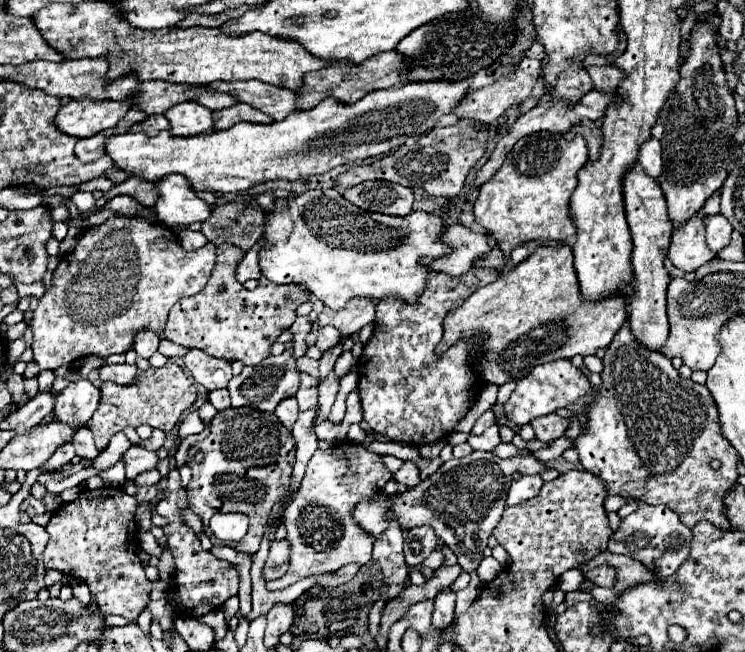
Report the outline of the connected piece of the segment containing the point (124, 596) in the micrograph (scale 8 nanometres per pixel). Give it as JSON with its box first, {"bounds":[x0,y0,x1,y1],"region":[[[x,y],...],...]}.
{"bounds":[44,487,152,621],"region":[[[103,487],[94,491],[84,490],[75,501],[64,505],[48,521],[46,531],[50,535],[50,541],[44,551],[46,569],[58,569],[68,577],[86,583],[100,611],[110,613],[110,615],[122,615],[128,621],[138,619],[138,615],[146,609],[150,601],[150,591],[152,591],[152,583],[144,575],[144,569],[138,559],[140,543],[138,543],[138,529],[134,523],[136,505],[138,505],[136,497],[130,497],[122,489],[118,491],[118,488]]]}

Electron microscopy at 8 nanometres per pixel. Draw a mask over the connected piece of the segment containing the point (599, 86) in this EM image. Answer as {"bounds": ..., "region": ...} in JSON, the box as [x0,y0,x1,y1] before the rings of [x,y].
{"bounds":[586,65,622,93],"region":[[[602,65],[602,67],[588,67],[586,69],[588,75],[592,77],[592,83],[594,83],[594,89],[600,91],[600,93],[608,93],[608,91],[614,91],[616,85],[620,83],[622,75],[618,71],[618,67],[614,65]]]}

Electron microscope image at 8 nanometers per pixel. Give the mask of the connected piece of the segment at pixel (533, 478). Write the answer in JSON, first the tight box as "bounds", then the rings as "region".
{"bounds":[506,475,544,507],"region":[[[524,475],[518,481],[512,481],[510,491],[508,491],[508,499],[506,499],[506,507],[512,507],[516,503],[532,499],[540,491],[542,483],[544,481],[540,475]]]}

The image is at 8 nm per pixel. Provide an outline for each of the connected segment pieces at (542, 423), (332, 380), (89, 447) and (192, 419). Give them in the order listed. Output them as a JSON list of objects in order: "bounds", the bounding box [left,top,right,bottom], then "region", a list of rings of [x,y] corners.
[{"bounds":[530,415,568,445],"region":[[[544,415],[544,417],[536,417],[530,421],[532,429],[536,431],[536,439],[550,445],[552,441],[556,441],[558,437],[562,437],[568,429],[568,421],[560,415]]]},{"bounds":[316,371,338,423],"region":[[[332,371],[322,383],[320,383],[320,399],[318,399],[318,419],[316,423],[324,421],[328,417],[328,411],[336,399],[336,393],[338,393],[338,375]]]},{"bounds":[70,427,98,459],"region":[[[78,427],[74,431],[74,437],[70,439],[70,443],[76,447],[76,455],[82,459],[96,459],[98,451],[92,439],[92,431],[88,431],[88,427]]]},{"bounds":[179,410,204,441],"region":[[[198,410],[190,412],[179,425],[179,438],[183,441],[191,434],[200,433],[204,430],[204,424],[199,417]]]}]

